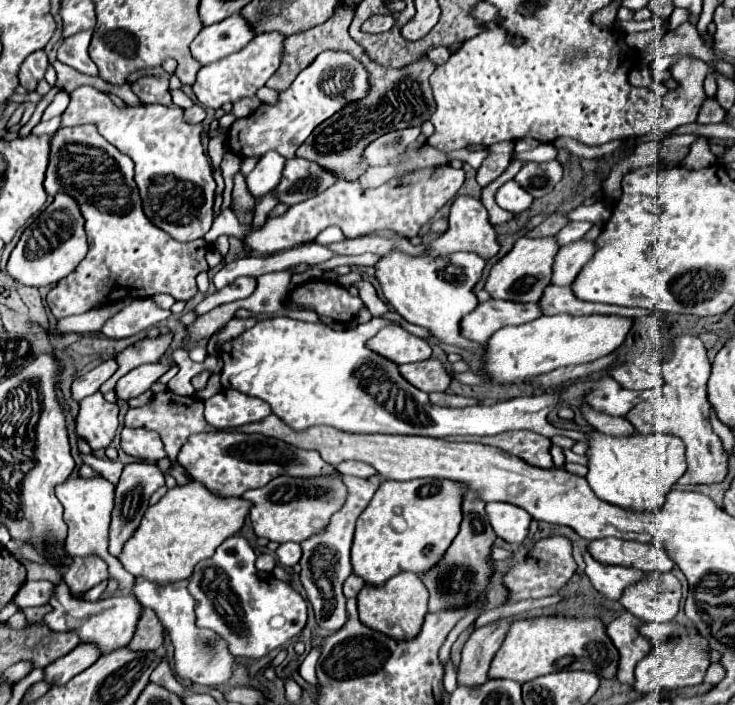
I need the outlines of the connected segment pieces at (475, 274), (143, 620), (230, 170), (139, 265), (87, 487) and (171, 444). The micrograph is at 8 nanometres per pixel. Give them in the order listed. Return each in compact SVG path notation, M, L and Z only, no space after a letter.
M390 250L384 254L376 266L376 280L382 286L386 302L410 324L430 328L432 334L446 344L456 344L482 354L482 344L470 344L460 336L460 320L464 314L472 312L478 304L472 288L478 282L484 260L472 252L454 252L446 258L432 256L410 256L402 250Z
M144 610L136 624L136 632L128 648L134 652L150 652L150 650L158 650L162 646L162 640L164 640L164 630L156 614L152 610Z
M227 151L224 154L221 162L222 176L225 182L225 189L223 192L223 203L221 205L221 211L224 208L229 208L231 204L231 193L233 190L233 177L240 170L242 158L233 152Z
M84 124L84 126L74 126L74 128L60 128L52 140L50 140L50 164L46 170L46 180L44 188L50 196L56 196L60 192L70 194L76 202L78 208L86 220L86 234L88 234L88 244L90 250L82 264L62 278L46 296L46 302L52 310L52 314L60 320L66 316L74 314L84 314L88 312L94 302L114 302L114 300L124 300L124 298L150 298L154 294L166 292L174 296L176 300L190 300L198 288L196 288L196 276L198 272L208 270L208 264L204 260L206 252L212 248L206 240L198 242L176 242L174 238L166 236L164 230L158 230L142 212L138 188L134 182L134 162L122 154L116 146L112 146L106 138L102 138L96 130L96 126Z
M102 474L92 478L72 478L66 480L56 488L56 496L64 506L64 522L68 526L68 538L66 538L66 552L74 556L98 556L108 565L110 579L118 580L120 590L134 596L132 584L134 576L124 570L124 566L108 552L108 528L110 528L110 514L114 508L114 484L108 482Z
M170 390L154 394L154 398L142 408L130 408L128 414L126 414L126 426L128 428L146 428L146 430L158 432L162 442L164 442L164 450L166 450L170 460L174 460L178 456L182 444L188 440L190 434L214 430L204 420L204 404L202 404L202 400L198 400L198 398L194 400L194 396L178 396L178 394L170 392Z

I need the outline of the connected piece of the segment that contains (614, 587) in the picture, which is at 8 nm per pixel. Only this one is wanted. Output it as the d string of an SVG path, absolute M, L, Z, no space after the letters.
M584 552L584 562L586 562L586 574L592 582L592 586L604 594L610 600L618 600L624 592L626 586L638 582L644 578L642 570L634 570L628 566L610 566L610 564L602 564L596 562L590 552Z

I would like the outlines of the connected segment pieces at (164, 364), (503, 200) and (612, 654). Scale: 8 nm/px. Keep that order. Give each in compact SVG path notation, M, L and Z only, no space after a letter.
M164 356L158 362L154 362L154 364L138 366L138 368L130 370L126 376L122 376L118 380L114 392L116 392L116 396L120 400L136 398L138 394L146 392L152 386L152 382L156 382L168 368L170 368L170 362Z
M508 180L506 184L502 184L496 192L496 202L500 208L508 210L508 212L514 212L514 214L520 214L524 212L526 208L530 208L534 198L530 198L530 194L526 190L522 190L518 186L518 182L514 180Z
M536 616L516 620L502 648L496 652L490 676L510 678L520 684L560 670L586 670L600 678L614 680L620 654L596 616Z

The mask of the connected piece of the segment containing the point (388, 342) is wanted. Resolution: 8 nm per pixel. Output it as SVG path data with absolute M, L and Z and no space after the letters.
M386 326L376 336L368 340L368 350L380 354L382 358L394 362L394 364L408 364L426 360L430 356L430 346L426 340L406 332L400 326Z

